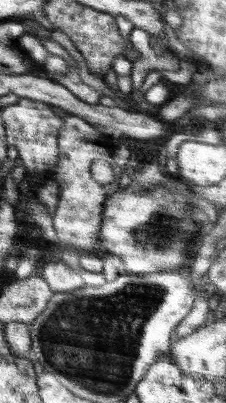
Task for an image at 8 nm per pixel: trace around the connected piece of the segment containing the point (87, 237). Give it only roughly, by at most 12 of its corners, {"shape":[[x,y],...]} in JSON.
{"shape":[[80,116],[62,117],[58,243],[98,251],[104,202],[118,185],[92,179],[112,163],[110,139]]}

